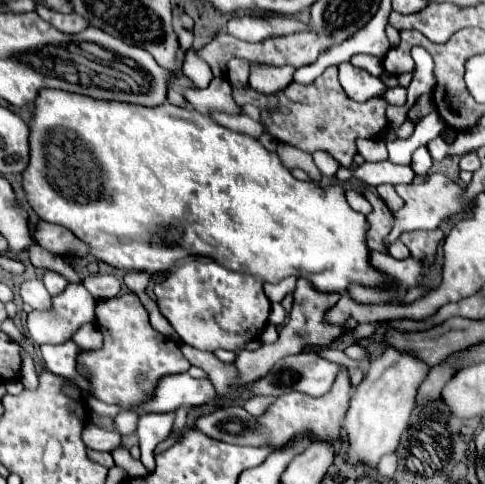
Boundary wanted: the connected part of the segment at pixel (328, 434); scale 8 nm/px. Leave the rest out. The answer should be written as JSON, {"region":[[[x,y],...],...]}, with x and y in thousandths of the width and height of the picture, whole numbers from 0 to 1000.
{"region":[[[703,767],[682,800],[678,812],[662,820],[637,820],[629,812],[596,812],[579,816],[538,862],[518,862],[501,841],[493,837],[472,837],[460,845],[447,845],[439,853],[423,853],[402,866],[398,886],[414,890],[419,899],[480,915],[480,919],[551,919],[563,915],[567,924],[592,919],[604,903],[612,899],[637,899],[645,907],[666,907],[666,911],[687,911],[699,903],[707,862],[720,845],[720,824],[724,824],[724,795],[720,795],[720,775]]]}

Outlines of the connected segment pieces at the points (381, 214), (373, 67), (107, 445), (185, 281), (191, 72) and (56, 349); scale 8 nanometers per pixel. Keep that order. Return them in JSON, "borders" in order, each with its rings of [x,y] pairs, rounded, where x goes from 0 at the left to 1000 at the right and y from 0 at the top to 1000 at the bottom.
{"borders":[[[[744,390],[748,407],[757,407],[757,415],[769,424],[769,436],[761,440],[757,457],[761,457],[761,477],[757,477],[757,510],[773,514],[773,519],[794,519],[794,490],[806,481],[810,473],[810,440],[798,432],[798,424],[790,419],[790,411],[777,399],[765,399],[761,390]]],[[[728,114],[728,118],[724,118],[724,134],[761,147],[761,151],[773,155],[773,159],[781,159],[781,155],[790,151],[786,122],[781,122],[781,118],[769,118],[769,114]]],[[[184,874],[171,886],[171,915],[196,932],[229,932],[249,919],[249,903],[233,890],[221,890]]],[[[402,531],[373,539],[320,589],[320,618],[328,643],[357,671],[373,705],[414,725],[468,721],[493,729],[513,705],[538,696],[559,643],[538,581],[509,564],[485,564],[452,543],[423,543]]],[[[390,101],[381,110],[377,151],[414,184],[427,180],[435,171],[435,163],[439,163],[439,151],[431,151],[431,134],[423,134],[423,126],[414,126],[414,118],[406,118],[402,101]]],[[[138,705],[138,709],[126,709],[126,713],[89,713],[85,717],[93,758],[105,771],[118,771],[126,779],[155,787],[167,804],[186,812],[184,789],[177,783],[167,783],[155,767],[159,729],[163,729],[163,717],[151,705]]]]}

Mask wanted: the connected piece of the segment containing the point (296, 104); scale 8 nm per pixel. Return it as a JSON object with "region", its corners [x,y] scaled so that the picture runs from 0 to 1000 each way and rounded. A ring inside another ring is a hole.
{"region":[[[674,138],[666,147],[666,155],[658,155],[637,176],[600,171],[588,184],[579,184],[579,192],[567,192],[567,196],[530,192],[526,184],[513,184],[513,176],[501,176],[501,180],[476,176],[476,184],[480,184],[480,205],[493,221],[505,213],[518,213],[538,225],[538,246],[571,291],[596,295],[629,316],[674,312],[707,345],[728,341],[728,324],[736,316],[732,291],[740,283],[744,287],[781,287],[786,283],[781,275],[790,275],[802,258],[802,250],[794,242],[798,209],[786,200],[769,200],[765,209],[753,209],[753,213],[724,209],[695,167],[695,138]],[[567,217],[579,217],[579,221],[588,217],[596,225],[596,238],[542,233],[542,221],[567,221]]]}

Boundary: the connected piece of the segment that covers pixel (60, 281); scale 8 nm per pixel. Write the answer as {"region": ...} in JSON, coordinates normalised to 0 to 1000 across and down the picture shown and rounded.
{"region":[[[93,560],[93,564],[89,564],[89,589],[97,593],[101,610],[122,610],[122,605],[138,593],[138,576],[126,572],[126,568],[113,564],[113,560]]]}

